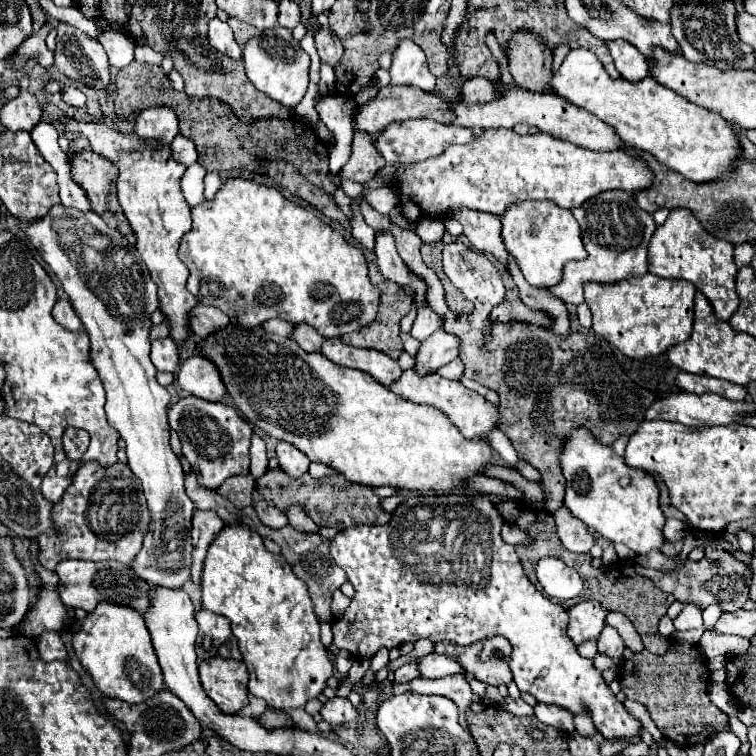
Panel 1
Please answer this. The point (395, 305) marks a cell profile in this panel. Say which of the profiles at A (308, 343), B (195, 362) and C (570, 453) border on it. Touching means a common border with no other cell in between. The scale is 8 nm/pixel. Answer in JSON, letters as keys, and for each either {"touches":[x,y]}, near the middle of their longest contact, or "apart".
{"A":"apart","B":"apart","C":"apart"}

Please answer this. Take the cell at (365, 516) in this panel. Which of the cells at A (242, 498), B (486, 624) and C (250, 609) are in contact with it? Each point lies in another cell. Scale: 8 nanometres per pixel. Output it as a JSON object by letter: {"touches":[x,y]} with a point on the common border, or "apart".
{"A":{"touches":[255,486]},"B":{"touches":[367,524]},"C":"apart"}

